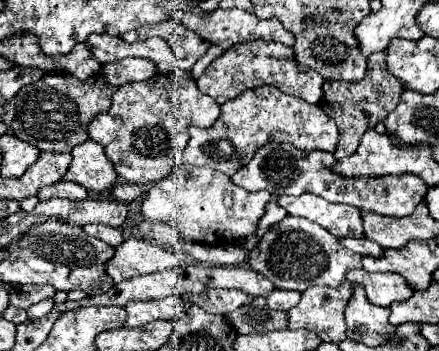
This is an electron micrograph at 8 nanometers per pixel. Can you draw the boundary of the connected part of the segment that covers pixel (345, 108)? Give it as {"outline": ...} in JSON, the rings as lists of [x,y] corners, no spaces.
{"outline":[[[377,52],[369,56],[367,62],[367,74],[363,80],[359,80],[357,84],[339,84],[339,86],[331,86],[331,82],[323,84],[323,98],[319,102],[319,106],[329,114],[331,108],[331,118],[335,120],[337,128],[339,128],[339,144],[335,148],[335,158],[345,158],[349,154],[353,154],[357,150],[357,144],[363,136],[363,132],[375,128],[377,122],[383,122],[399,104],[399,96],[405,90],[405,86],[391,76],[391,72],[387,70],[385,64],[385,52]]]}

